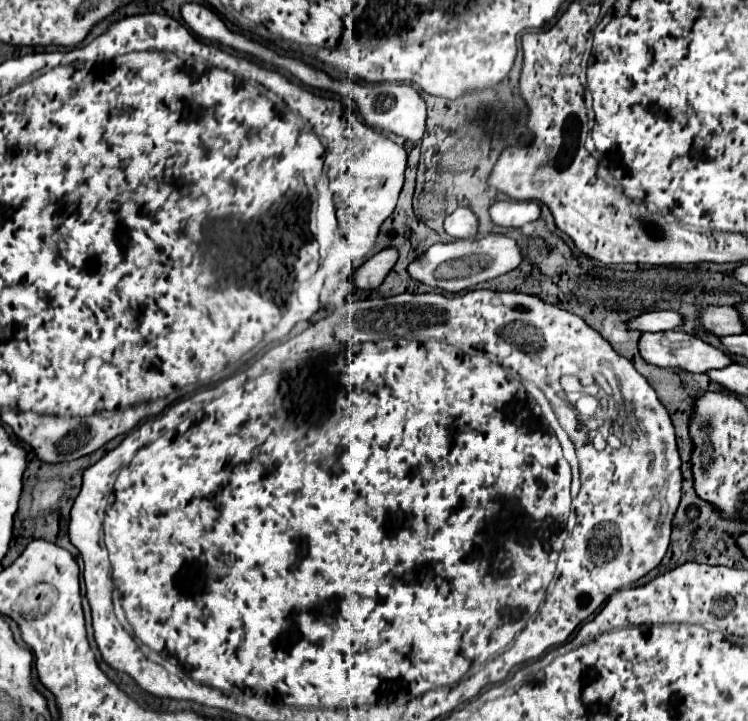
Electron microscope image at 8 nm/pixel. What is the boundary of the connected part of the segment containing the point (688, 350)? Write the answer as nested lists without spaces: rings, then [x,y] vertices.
[[[682,330],[656,332],[656,334],[644,332],[640,338],[640,354],[644,356],[644,360],[648,360],[648,364],[656,364],[660,368],[684,368],[688,372],[708,372],[712,368],[726,368],[732,364],[732,358],[728,354]]]

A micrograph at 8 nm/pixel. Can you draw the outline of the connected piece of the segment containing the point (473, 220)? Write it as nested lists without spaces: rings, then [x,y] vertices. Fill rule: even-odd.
[[[460,206],[446,218],[444,230],[452,238],[474,238],[478,234],[478,216],[470,208]]]

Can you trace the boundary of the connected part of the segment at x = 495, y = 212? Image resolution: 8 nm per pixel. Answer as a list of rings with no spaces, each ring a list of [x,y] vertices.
[[[496,202],[490,208],[492,222],[504,228],[520,228],[540,218],[540,206],[536,202]]]

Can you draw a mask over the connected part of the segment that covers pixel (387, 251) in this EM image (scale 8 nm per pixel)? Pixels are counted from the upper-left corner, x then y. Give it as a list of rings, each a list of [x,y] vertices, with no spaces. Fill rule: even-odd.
[[[384,248],[378,254],[374,254],[370,260],[366,260],[354,274],[354,284],[356,288],[362,290],[374,290],[382,284],[386,274],[392,270],[392,266],[398,260],[398,250],[396,248]]]

